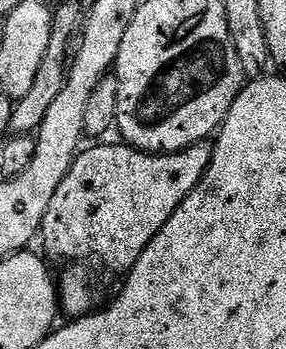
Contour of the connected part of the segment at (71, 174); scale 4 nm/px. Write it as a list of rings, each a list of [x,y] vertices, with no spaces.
[[[205,141],[189,146],[186,150],[177,150],[175,154],[148,154],[145,150],[135,150],[125,144],[98,145],[102,144],[94,144],[91,150],[83,149],[75,157],[72,168],[68,168],[68,176],[60,180],[60,188],[56,188],[56,196],[52,196],[48,212],[44,212],[40,231],[41,249],[51,259],[91,258],[122,276],[133,268],[156,232],[160,232],[160,228],[168,224],[172,212],[176,212],[176,208],[180,208],[180,204],[193,192],[196,184],[200,184],[204,172],[208,172],[210,167],[214,147],[209,141]]]

